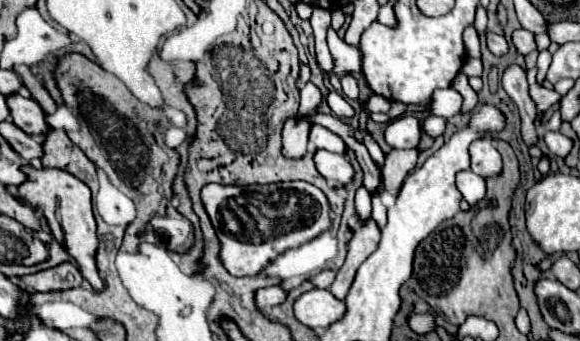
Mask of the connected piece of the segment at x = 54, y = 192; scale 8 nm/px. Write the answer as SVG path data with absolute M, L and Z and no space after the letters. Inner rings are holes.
M23 165L21 171L25 171L27 179L25 183L17 185L19 201L29 203L33 209L41 209L43 217L47 219L47 225L51 229L51 235L55 241L59 241L65 251L75 257L75 261L81 267L81 275L91 283L95 291L103 289L103 279L97 273L95 267L95 251L97 251L97 235L95 235L95 217L91 211L91 191L85 183L81 183L77 177L69 175L67 171L57 169L35 169L33 165Z

